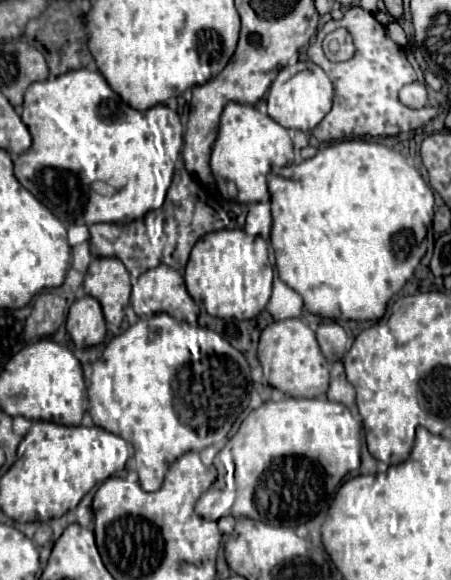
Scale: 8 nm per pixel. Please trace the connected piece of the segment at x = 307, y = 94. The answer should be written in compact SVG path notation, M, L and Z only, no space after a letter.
M296 62L294 66L286 66L274 78L268 92L268 116L282 124L284 128L294 128L302 132L310 132L332 108L334 89L330 78L324 74L320 66L314 62Z

